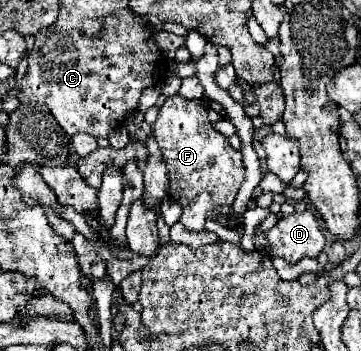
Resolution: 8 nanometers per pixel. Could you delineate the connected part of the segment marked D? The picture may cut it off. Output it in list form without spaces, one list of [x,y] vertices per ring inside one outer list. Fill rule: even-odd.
[[[310,210],[282,216],[276,226],[268,230],[268,240],[270,254],[282,256],[288,262],[298,262],[302,256],[316,258],[326,246],[320,222]]]

